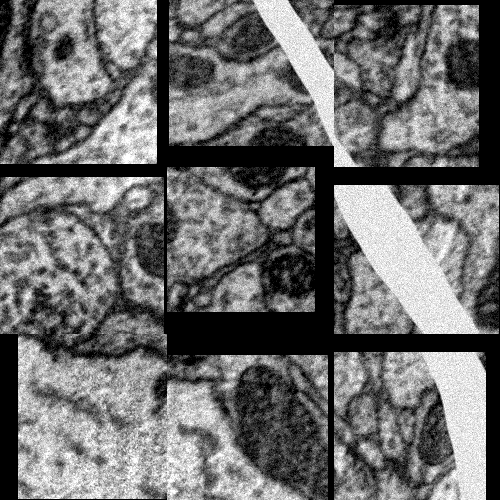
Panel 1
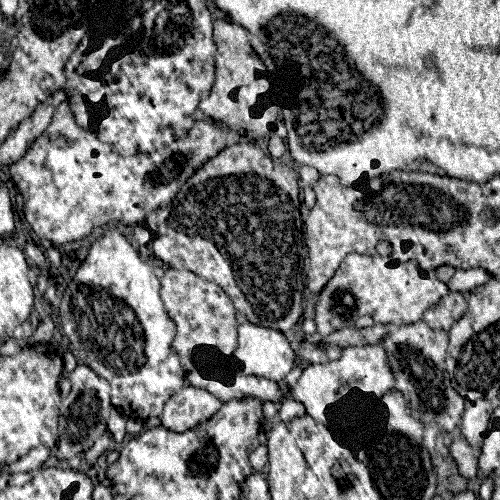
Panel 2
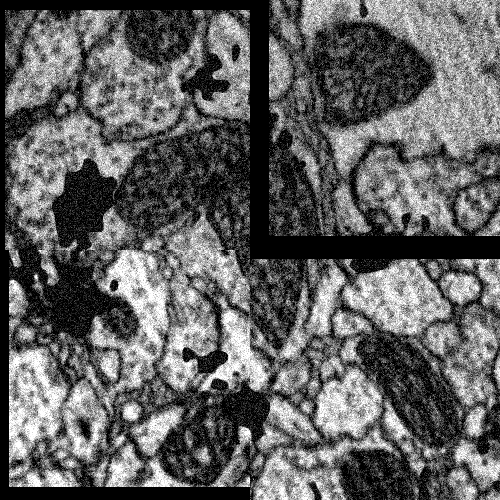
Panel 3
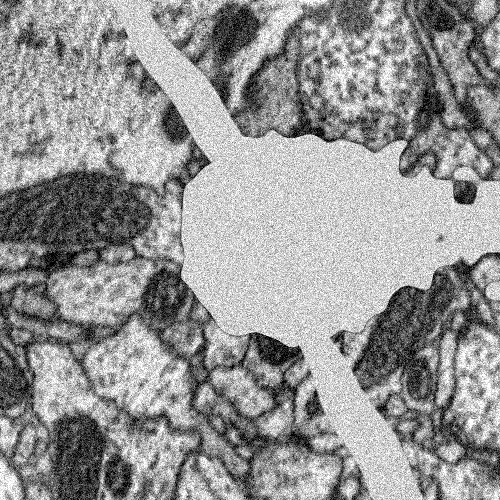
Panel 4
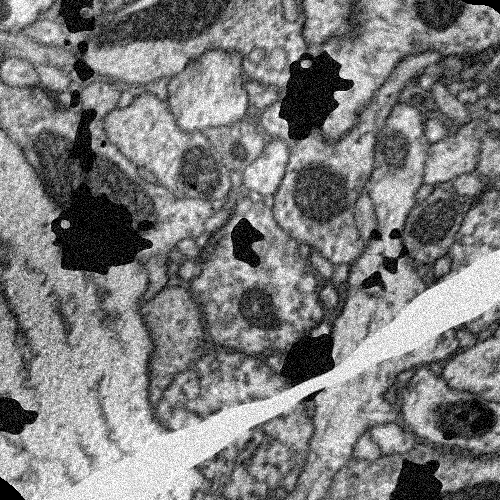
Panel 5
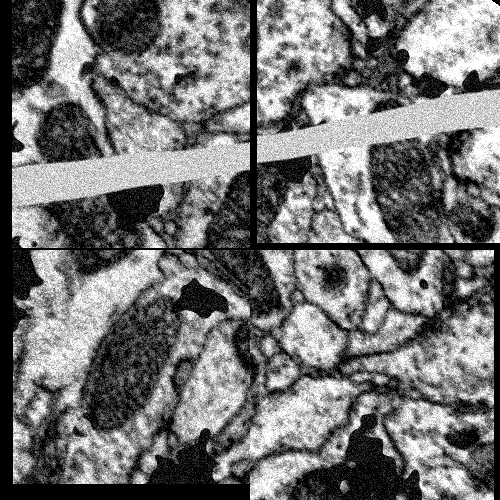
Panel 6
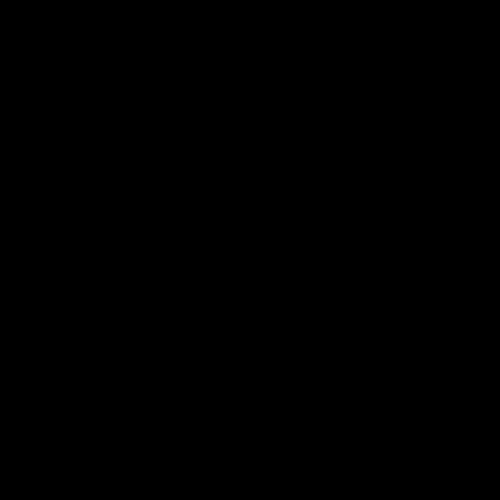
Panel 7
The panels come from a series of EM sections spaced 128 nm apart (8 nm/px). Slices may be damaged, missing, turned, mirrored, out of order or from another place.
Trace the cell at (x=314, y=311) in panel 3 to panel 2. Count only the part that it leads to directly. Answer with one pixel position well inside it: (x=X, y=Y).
(x=429, y=218)

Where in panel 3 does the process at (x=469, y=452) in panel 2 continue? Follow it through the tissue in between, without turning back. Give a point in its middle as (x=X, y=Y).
(x=465, y=491)

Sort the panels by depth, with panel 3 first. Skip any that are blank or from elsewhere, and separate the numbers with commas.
3, 2, 6, 4, 1, 5

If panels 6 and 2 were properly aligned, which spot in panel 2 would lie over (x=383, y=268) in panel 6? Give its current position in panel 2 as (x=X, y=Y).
(x=166, y=359)

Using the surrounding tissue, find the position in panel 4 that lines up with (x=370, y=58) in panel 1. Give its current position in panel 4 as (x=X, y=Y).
(x=301, y=480)

